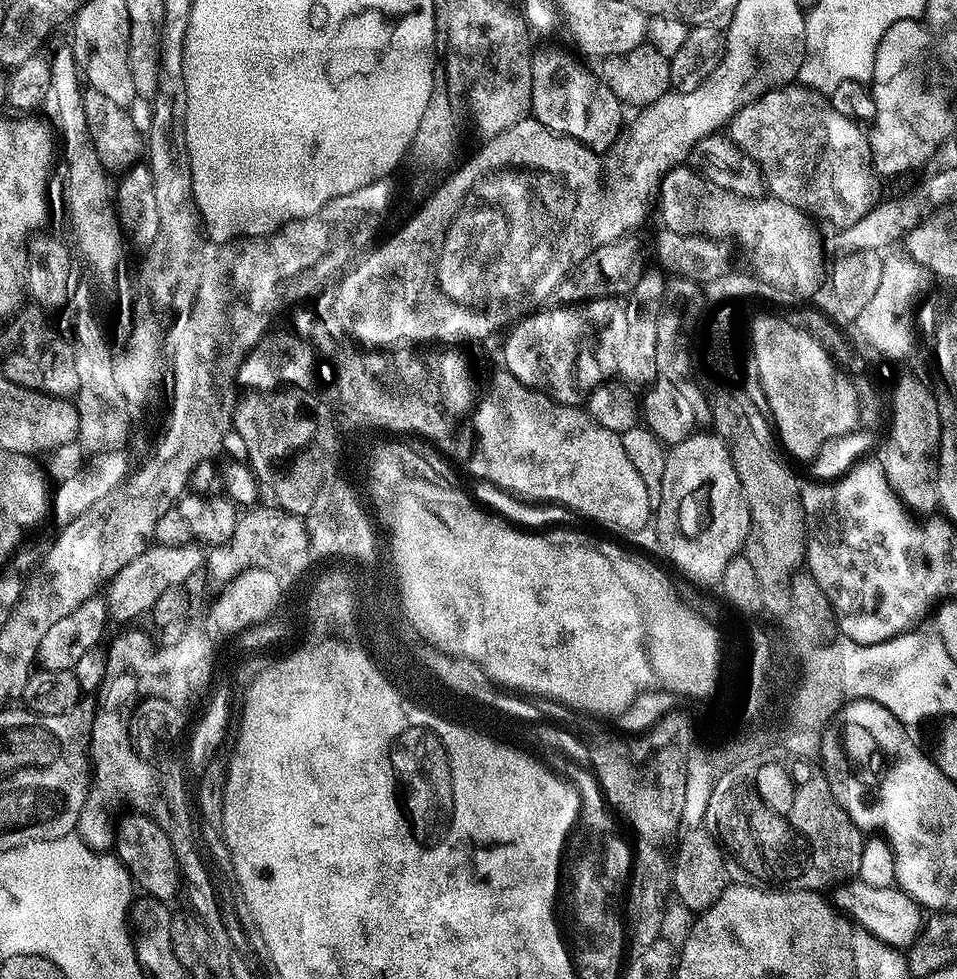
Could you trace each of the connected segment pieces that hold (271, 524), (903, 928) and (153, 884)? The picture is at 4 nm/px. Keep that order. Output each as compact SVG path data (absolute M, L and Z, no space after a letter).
M276 506L271 508L249 509L237 519L231 538L225 546L212 548L207 551L205 569L209 576L219 584L229 584L239 573L254 565L271 569L273 562L284 563L286 558L294 558L294 568L302 568L310 562L308 544L303 524L296 518L295 513L288 513Z
M859 878L851 882L845 882L835 889L834 903L845 916L862 925L867 932L874 934L882 942L886 942L892 948L907 949L919 939L922 929L926 924L926 916L921 904L906 894L899 886L888 889L866 886Z
M128 814L124 821L114 828L114 852L121 864L128 870L128 875L138 885L141 893L153 896L161 902L172 902L182 887L180 863L171 848L170 838L159 828L156 821L148 814Z

